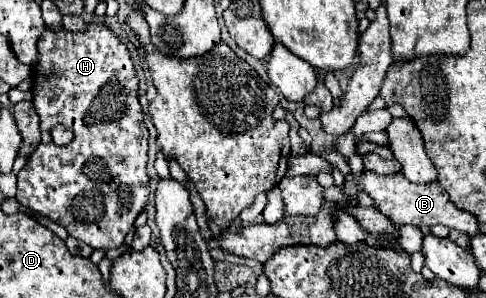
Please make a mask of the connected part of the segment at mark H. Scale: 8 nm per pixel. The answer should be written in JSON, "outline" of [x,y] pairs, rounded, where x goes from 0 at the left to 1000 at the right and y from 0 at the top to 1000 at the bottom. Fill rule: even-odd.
{"outline":[[[179,81],[179,101],[175,107],[163,107],[163,114],[150,114],[150,107],[138,107],[138,101],[109,101],[109,94],[97,94],[97,107],[84,121],[80,134],[80,201],[76,215],[68,221],[68,349],[76,362],[76,383],[84,396],[84,483],[72,497],[72,510],[60,523],[56,537],[56,557],[35,584],[35,678],[97,725],[101,738],[126,752],[142,792],[183,819],[187,832],[208,832],[208,839],[220,839],[220,832],[245,832],[253,812],[257,812],[257,792],[261,779],[274,765],[278,752],[278,732],[286,725],[286,711],[298,698],[298,678],[302,678],[302,658],[307,658],[307,591],[302,591],[302,463],[307,463],[307,443],[302,443],[302,423],[294,409],[294,376],[290,376],[290,349],[282,336],[282,262],[278,262],[278,235],[274,235],[274,208],[270,208],[270,188],[265,188],[265,168],[257,148],[245,141],[245,128],[212,81]],[[117,416],[130,416],[138,430],[150,436],[150,470],[138,483],[138,490],[117,490],[109,483],[105,470],[105,436],[109,423]]]}

